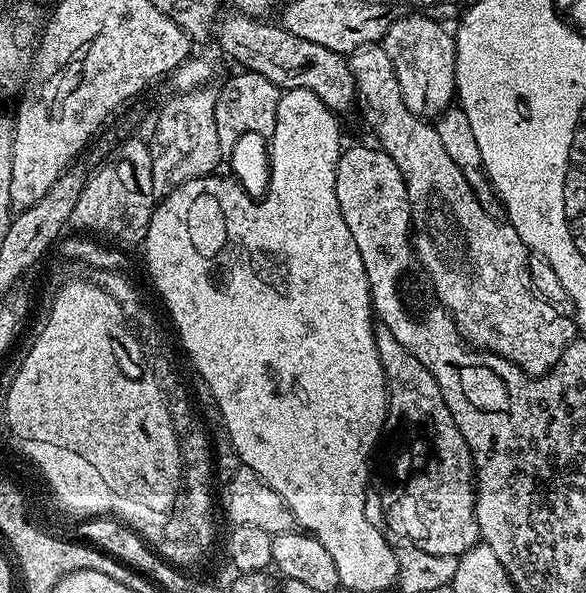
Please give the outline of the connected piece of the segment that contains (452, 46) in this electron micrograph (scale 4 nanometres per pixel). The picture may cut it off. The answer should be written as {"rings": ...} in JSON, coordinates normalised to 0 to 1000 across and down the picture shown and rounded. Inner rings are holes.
{"rings":[[[737,27],[684,29],[666,34],[654,74],[674,113],[674,133],[681,133],[681,153],[688,153],[688,174],[712,197],[744,201],[776,170],[780,148],[780,71],[775,57],[758,49],[751,34]]]}

